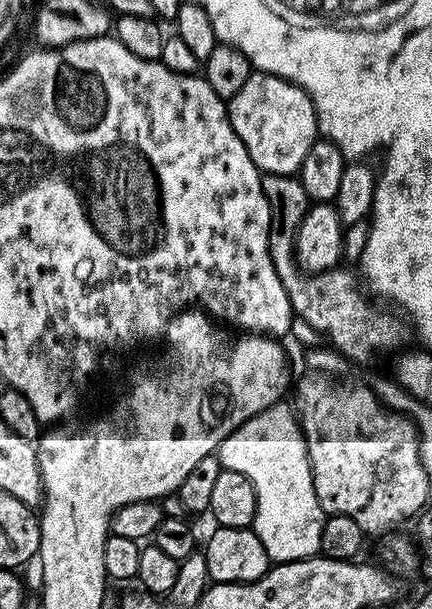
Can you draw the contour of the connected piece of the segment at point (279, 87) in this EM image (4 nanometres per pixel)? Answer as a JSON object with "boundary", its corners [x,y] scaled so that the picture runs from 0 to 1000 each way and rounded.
{"boundary":[[[583,117],[576,135],[525,171],[525,190],[549,227],[576,246],[576,259],[609,286],[685,287],[715,240],[738,223],[738,197],[708,148],[620,118]]]}

